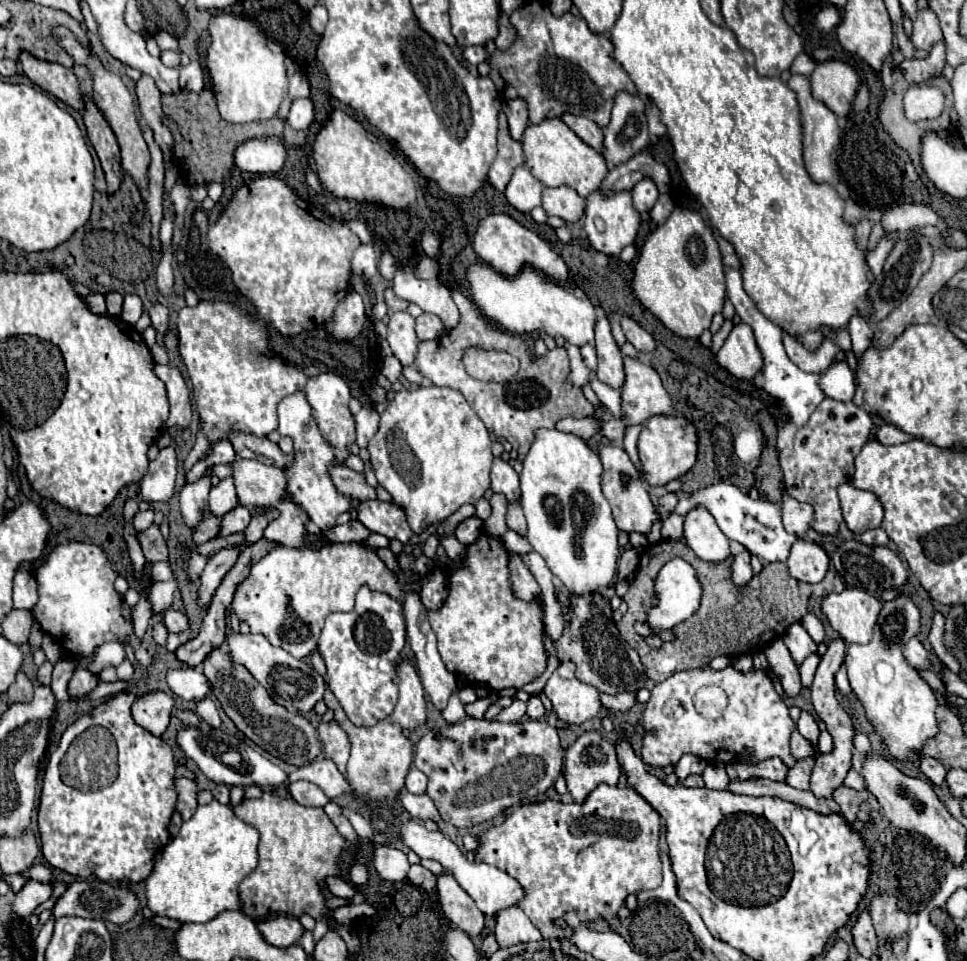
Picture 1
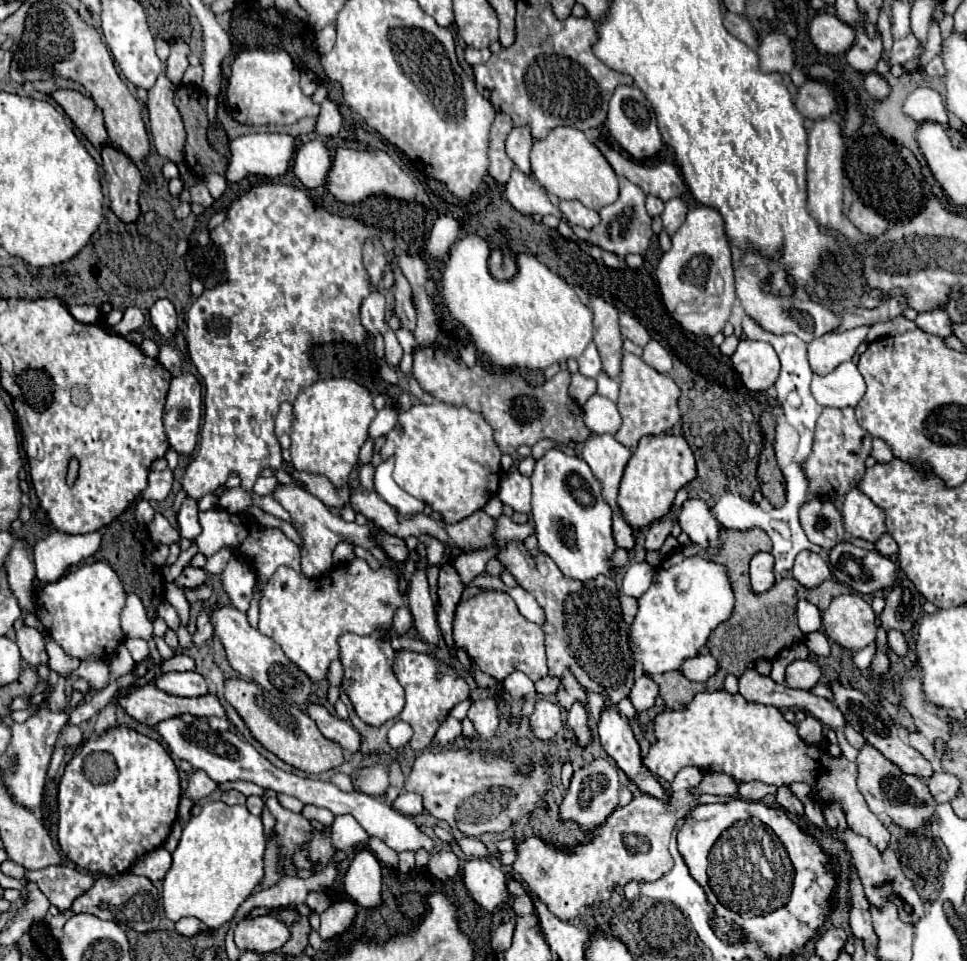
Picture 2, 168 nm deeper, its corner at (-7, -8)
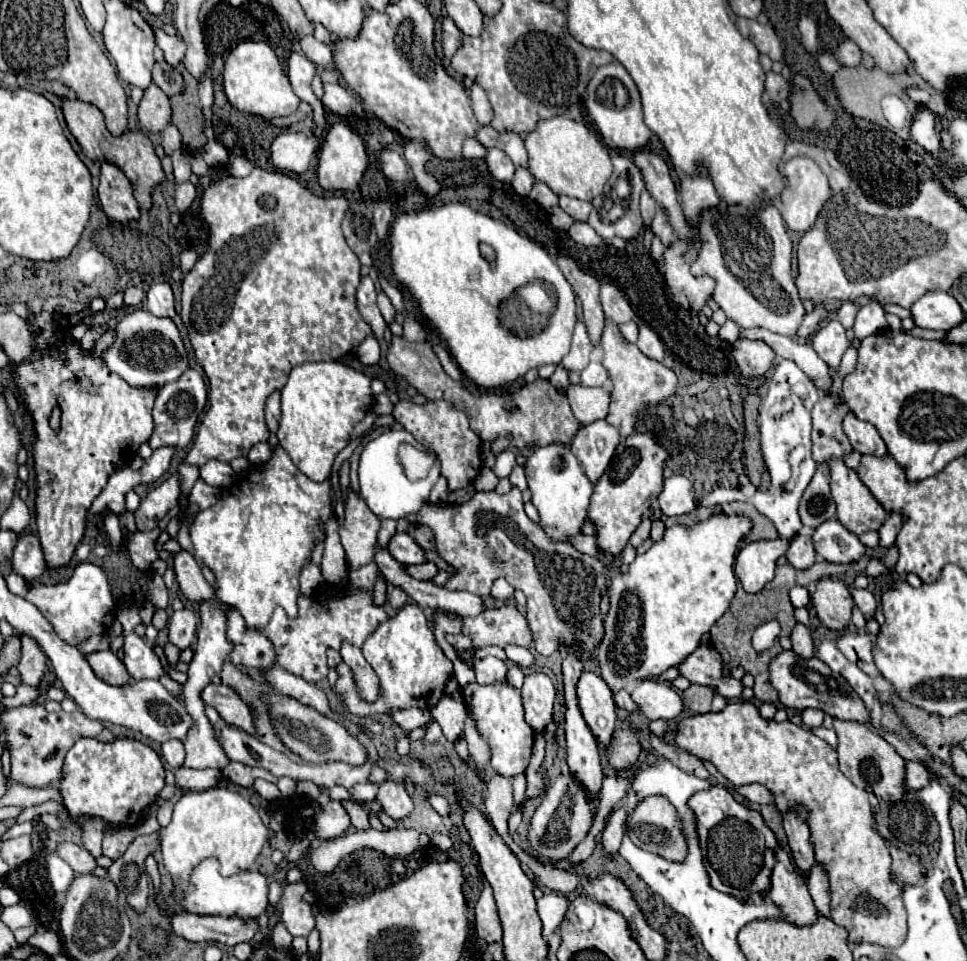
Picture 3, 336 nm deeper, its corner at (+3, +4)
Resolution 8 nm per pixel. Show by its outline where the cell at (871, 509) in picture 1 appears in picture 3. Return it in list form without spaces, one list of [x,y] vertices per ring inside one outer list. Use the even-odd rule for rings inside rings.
[[[830,458],[832,470],[832,496],[838,506],[836,518],[852,534],[864,534],[868,530],[878,530],[888,512],[874,500],[870,490],[860,482],[858,474],[844,466],[840,458]]]

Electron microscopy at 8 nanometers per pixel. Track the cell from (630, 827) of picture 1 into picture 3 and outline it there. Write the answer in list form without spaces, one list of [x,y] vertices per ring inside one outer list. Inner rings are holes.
[[[650,796],[646,800],[642,800],[638,804],[638,808],[634,810],[628,826],[632,826],[632,838],[636,842],[636,846],[658,854],[670,862],[682,862],[688,854],[688,842],[682,830],[682,822],[676,814],[676,808],[664,798],[664,796]]]

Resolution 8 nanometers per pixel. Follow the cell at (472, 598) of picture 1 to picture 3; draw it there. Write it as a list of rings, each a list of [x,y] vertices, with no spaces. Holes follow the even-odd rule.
[[[502,606],[498,610],[488,608],[476,618],[464,618],[464,634],[472,634],[474,648],[518,644],[528,646],[532,642],[526,618],[514,606]]]

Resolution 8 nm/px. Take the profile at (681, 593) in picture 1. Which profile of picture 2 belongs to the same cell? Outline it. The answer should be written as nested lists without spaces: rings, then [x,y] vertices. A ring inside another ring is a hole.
[[[692,556],[668,570],[654,570],[656,580],[638,598],[638,616],[630,626],[630,638],[636,646],[634,660],[642,664],[644,674],[664,674],[680,670],[684,658],[698,654],[708,634],[732,614],[734,594],[726,568]]]

